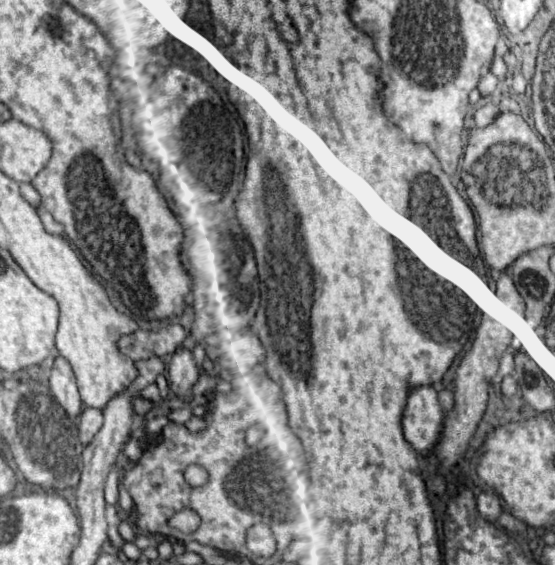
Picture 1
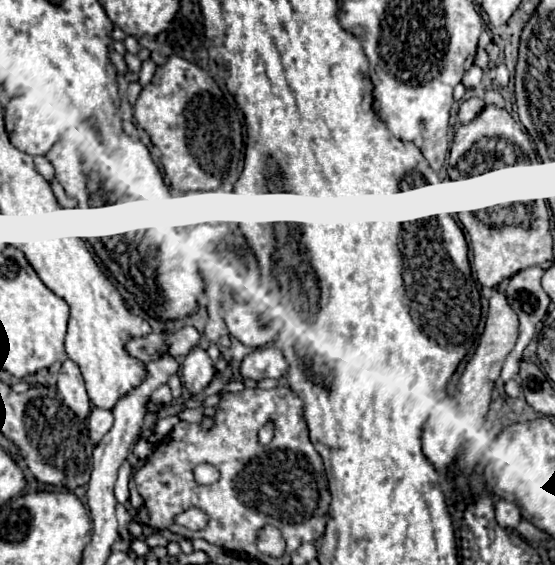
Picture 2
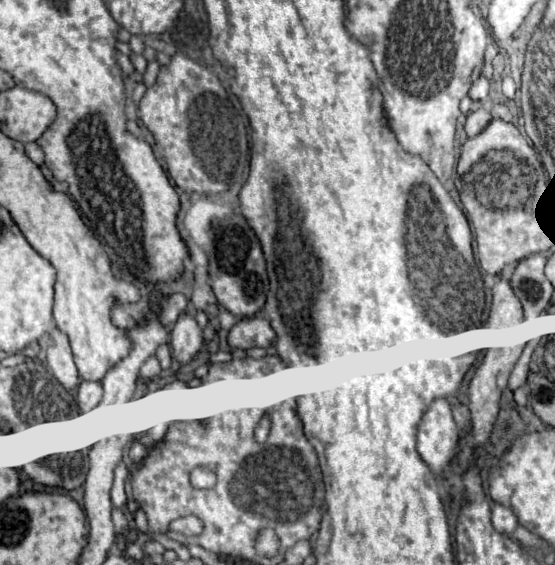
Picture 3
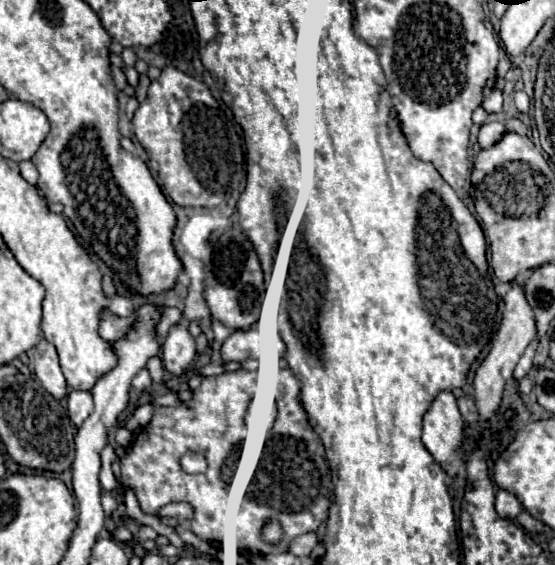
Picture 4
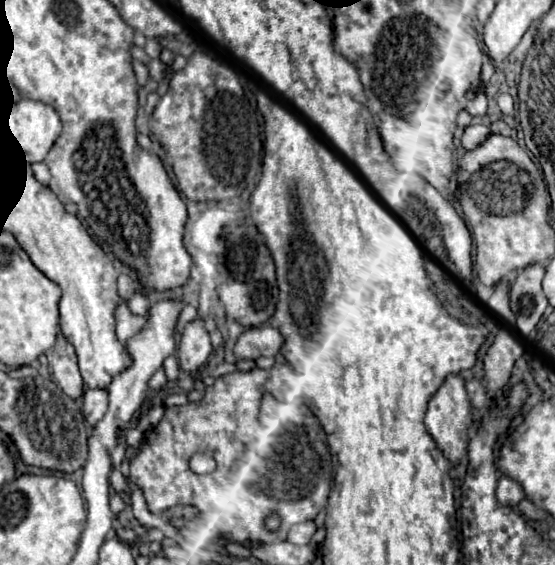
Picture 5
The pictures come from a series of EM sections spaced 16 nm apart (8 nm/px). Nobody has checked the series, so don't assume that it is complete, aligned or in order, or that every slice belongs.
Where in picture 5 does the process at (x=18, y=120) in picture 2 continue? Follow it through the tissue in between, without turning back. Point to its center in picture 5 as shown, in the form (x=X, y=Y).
(x=29, y=130)

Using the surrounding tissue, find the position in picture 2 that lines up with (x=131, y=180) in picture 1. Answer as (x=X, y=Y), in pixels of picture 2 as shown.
(x=128, y=149)

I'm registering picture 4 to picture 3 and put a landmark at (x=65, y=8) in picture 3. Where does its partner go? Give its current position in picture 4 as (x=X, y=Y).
(x=58, y=19)

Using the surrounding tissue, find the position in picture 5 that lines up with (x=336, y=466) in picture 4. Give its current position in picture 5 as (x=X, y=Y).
(x=336, y=451)

